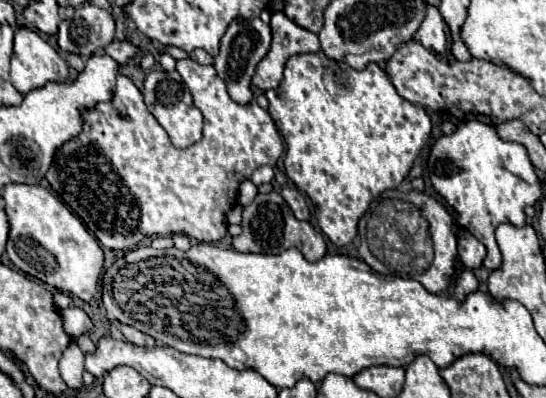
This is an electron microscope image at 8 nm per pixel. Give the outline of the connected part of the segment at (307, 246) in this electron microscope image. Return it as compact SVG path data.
M278 192L258 194L252 204L242 210L242 234L232 238L232 246L238 252L260 252L260 254L280 254L288 248L298 248L308 262L316 262L326 254L326 242L320 232L308 222L294 218L290 206Z

